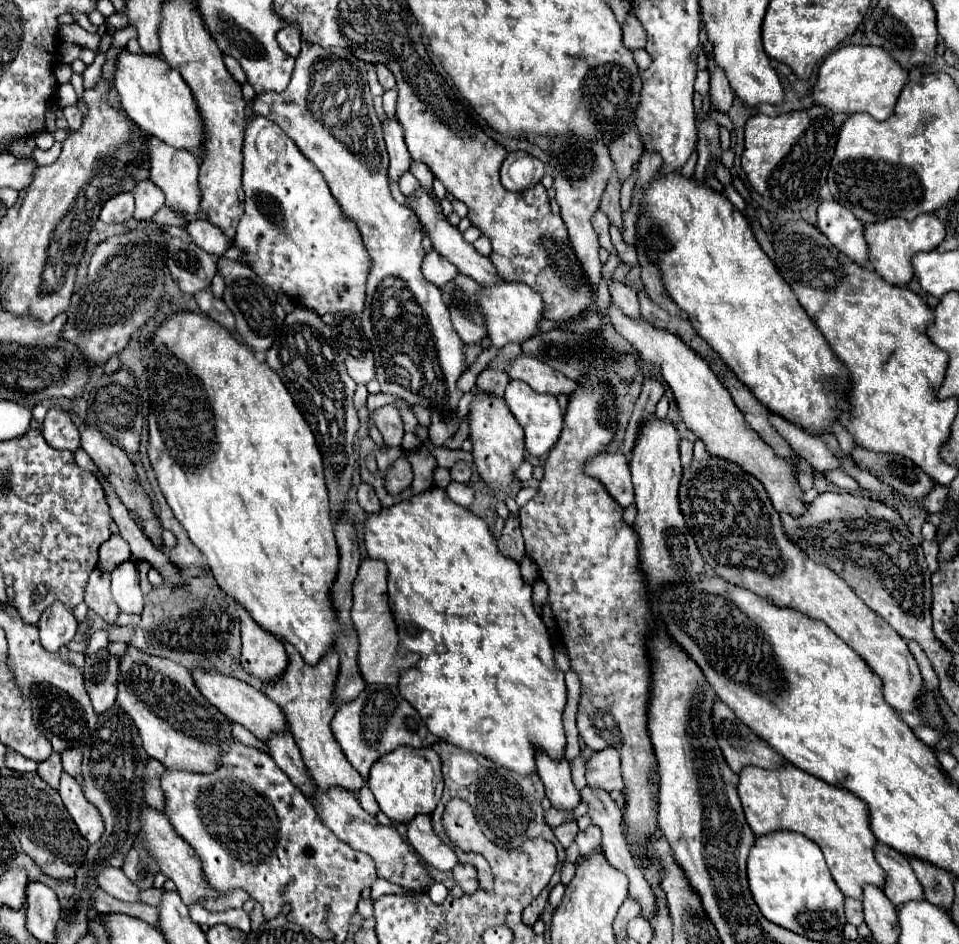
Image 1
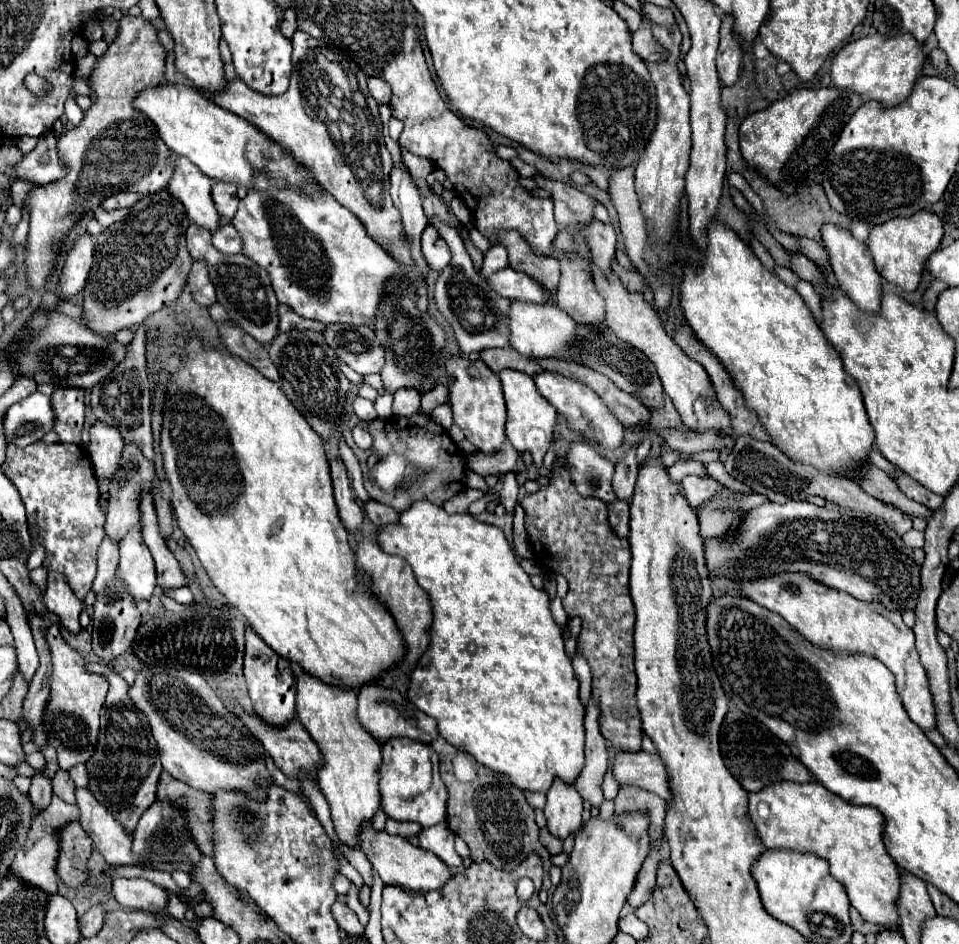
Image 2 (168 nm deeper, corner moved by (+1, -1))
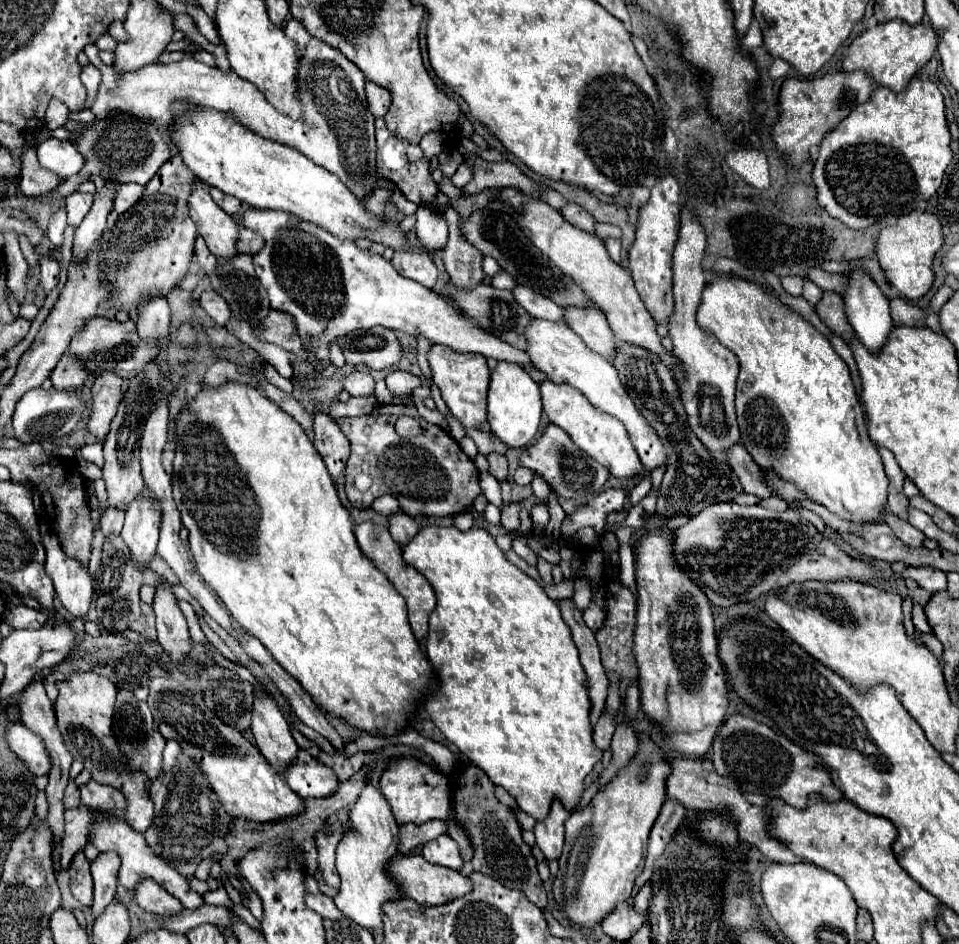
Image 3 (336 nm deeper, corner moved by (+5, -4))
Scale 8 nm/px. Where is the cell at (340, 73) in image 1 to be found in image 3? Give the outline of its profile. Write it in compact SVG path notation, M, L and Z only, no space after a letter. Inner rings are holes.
M289 18L289 22L285 24L285 36L295 42L299 52L297 98L303 106L301 120L291 120L279 110L273 110L267 100L261 100L261 92L251 82L245 82L233 72L209 68L189 54L179 62L155 62L153 66L145 66L145 70L137 70L133 74L125 74L125 78L117 78L117 74L113 74L113 68L105 66L99 60L99 50L95 44L87 46L85 54L89 62L93 62L101 70L103 80L91 112L99 118L113 108L121 108L141 120L153 122L159 128L165 128L171 122L173 100L185 100L193 106L205 106L225 114L233 114L249 128L257 130L261 136L295 148L317 166L323 166L325 170L339 176L339 180L357 196L357 200L363 202L365 196L377 188L379 180L375 160L375 116L369 114L367 108L365 76L339 50L309 36L301 22L295 22L295 18Z

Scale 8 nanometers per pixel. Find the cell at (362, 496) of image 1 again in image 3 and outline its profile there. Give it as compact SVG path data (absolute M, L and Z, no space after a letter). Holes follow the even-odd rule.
M393 512L387 516L387 522L389 522L389 532L391 532L391 538L399 544L405 544L409 542L417 532L419 532L419 522L409 518L407 514L403 512Z

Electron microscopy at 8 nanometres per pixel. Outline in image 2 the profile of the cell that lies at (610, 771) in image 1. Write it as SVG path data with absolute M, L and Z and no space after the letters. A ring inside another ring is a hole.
M617 753L615 767L613 767L617 783L637 785L645 791L651 791L667 801L671 801L669 789L669 773L665 769L663 759L657 753Z

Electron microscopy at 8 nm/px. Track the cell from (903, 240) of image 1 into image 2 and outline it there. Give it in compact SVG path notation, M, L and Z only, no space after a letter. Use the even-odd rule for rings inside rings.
M915 211L911 217L889 219L871 229L867 245L871 249L875 267L883 279L901 287L903 291L915 291L925 269L925 259L939 249L943 239L943 223L931 211Z

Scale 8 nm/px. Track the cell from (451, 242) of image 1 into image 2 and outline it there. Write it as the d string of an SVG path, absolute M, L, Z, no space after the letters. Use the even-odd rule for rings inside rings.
M511 267L497 271L495 275L491 275L491 287L509 299L515 301L527 301L527 303L547 303L547 295L543 291L543 287L533 281L529 275L517 273Z

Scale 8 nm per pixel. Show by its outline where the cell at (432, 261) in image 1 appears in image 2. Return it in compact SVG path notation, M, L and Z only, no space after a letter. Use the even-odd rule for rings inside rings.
M427 223L425 231L423 231L421 249L433 271L443 271L451 261L449 245L445 243L445 239L441 239L441 235L437 235L437 229L431 223Z

